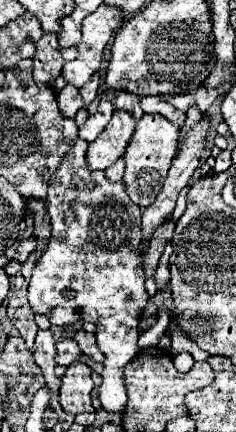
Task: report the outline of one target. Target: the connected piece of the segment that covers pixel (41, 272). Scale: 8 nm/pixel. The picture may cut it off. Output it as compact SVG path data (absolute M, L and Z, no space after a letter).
M78 139L70 153L64 157L58 171L52 175L48 185L48 199L46 209L50 215L52 225L52 239L42 253L28 285L28 303L34 313L46 315L52 325L68 325L72 321L92 321L96 325L96 343L98 349L104 353L104 373L102 373L102 387L100 387L100 401L106 411L124 413L126 407L126 385L124 385L124 367L136 357L140 351L138 347L138 323L142 311L150 299L144 287L144 269L140 269L140 217L142 211L136 207L122 181L112 183L108 181L104 171L90 171L86 165L86 149L88 143Z

